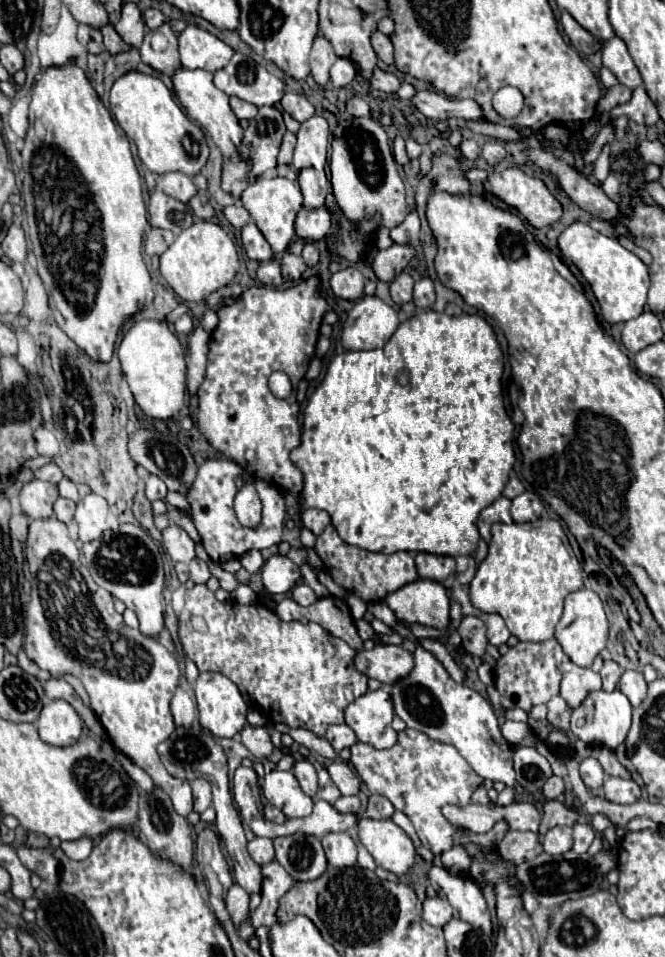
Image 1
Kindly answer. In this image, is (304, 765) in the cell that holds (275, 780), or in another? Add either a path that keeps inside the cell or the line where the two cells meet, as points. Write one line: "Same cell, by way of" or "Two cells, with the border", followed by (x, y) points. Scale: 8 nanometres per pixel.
Two cells, with the border (292, 770), (303, 792), (312, 799), (315, 799)

